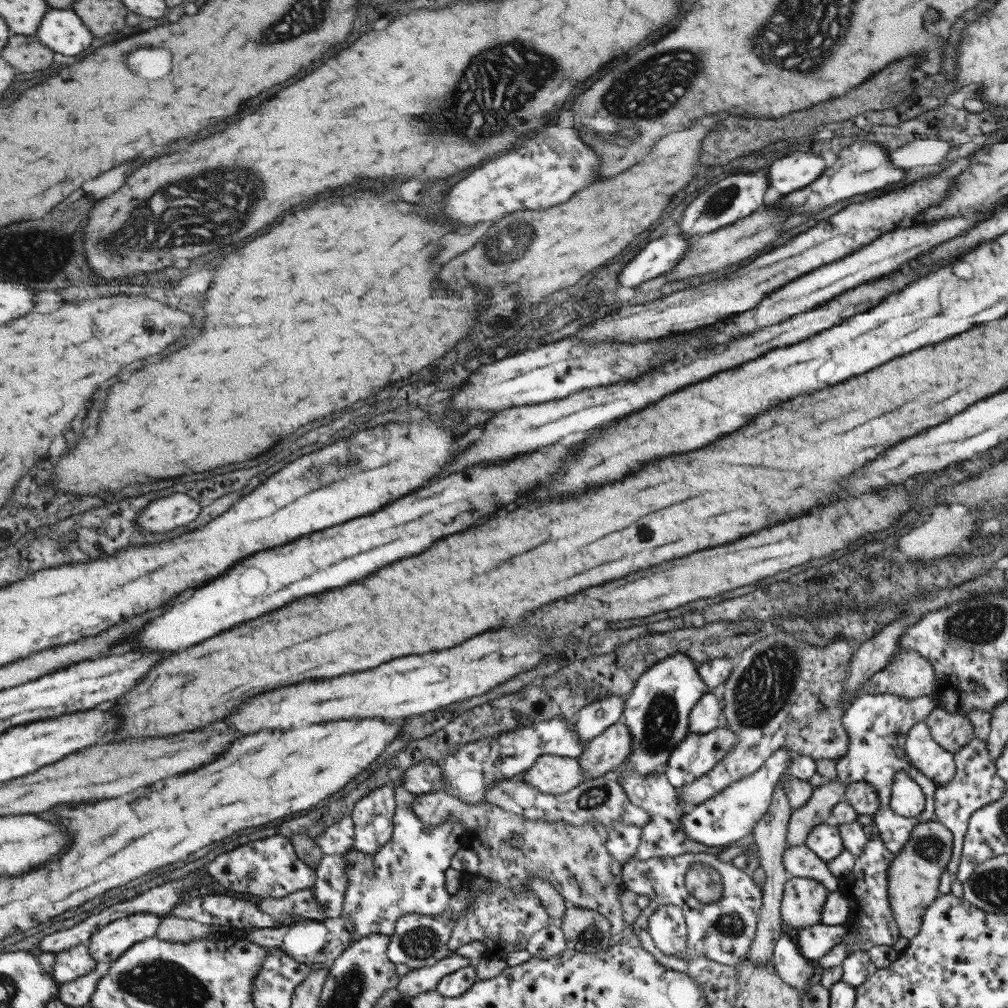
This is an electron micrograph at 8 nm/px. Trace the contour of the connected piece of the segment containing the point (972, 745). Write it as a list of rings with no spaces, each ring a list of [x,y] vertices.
[[[973,737],[954,754],[953,760],[955,774],[949,782],[937,785],[932,796],[935,820],[939,821],[947,830],[950,830],[952,834],[950,860],[945,866],[945,871],[941,873],[938,884],[938,896],[947,894],[951,882],[956,878],[959,862],[961,862],[963,835],[966,831],[969,816],[974,810],[997,800],[1004,791],[1004,780],[997,776],[994,761],[989,758],[984,740]]]

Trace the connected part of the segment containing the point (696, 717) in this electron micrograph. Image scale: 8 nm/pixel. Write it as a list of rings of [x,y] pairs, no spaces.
[[[705,693],[689,711],[687,724],[688,731],[705,734],[717,727],[721,721],[720,702],[711,693]]]

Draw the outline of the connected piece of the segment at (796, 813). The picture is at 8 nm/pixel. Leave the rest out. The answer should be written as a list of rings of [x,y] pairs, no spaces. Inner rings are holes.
[[[834,779],[812,788],[811,796],[803,806],[791,811],[786,828],[786,846],[804,844],[814,826],[829,821],[834,804],[843,800],[847,784]]]

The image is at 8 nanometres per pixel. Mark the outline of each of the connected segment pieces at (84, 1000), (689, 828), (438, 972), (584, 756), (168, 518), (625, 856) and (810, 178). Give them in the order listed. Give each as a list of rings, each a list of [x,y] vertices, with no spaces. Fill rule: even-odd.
[[[100,962],[98,967],[87,976],[82,976],[73,982],[62,983],[59,999],[66,1006],[81,1007],[91,1004],[96,986],[106,975],[106,970],[109,968],[108,963]]]
[[[786,746],[778,748],[753,774],[732,782],[711,798],[688,808],[680,818],[680,825],[686,838],[705,846],[720,848],[750,839],[756,822],[769,808],[775,783],[791,762],[789,752],[792,750]]]
[[[451,953],[431,966],[410,969],[406,975],[401,977],[396,988],[400,990],[405,1000],[409,1000],[422,992],[435,990],[438,980],[443,975],[469,964],[470,962],[466,958]]]
[[[620,721],[587,742],[576,758],[582,776],[589,780],[598,776],[609,777],[630,753],[631,735]]]
[[[173,494],[151,502],[136,524],[142,532],[161,532],[171,535],[177,527],[192,523],[202,513],[201,504],[185,494]]]
[[[614,822],[606,828],[607,852],[617,862],[624,863],[632,858],[640,841],[641,827],[634,824]]]
[[[793,151],[785,158],[779,158],[771,166],[767,166],[768,186],[776,188],[782,196],[787,195],[817,180],[826,168],[821,155]]]

